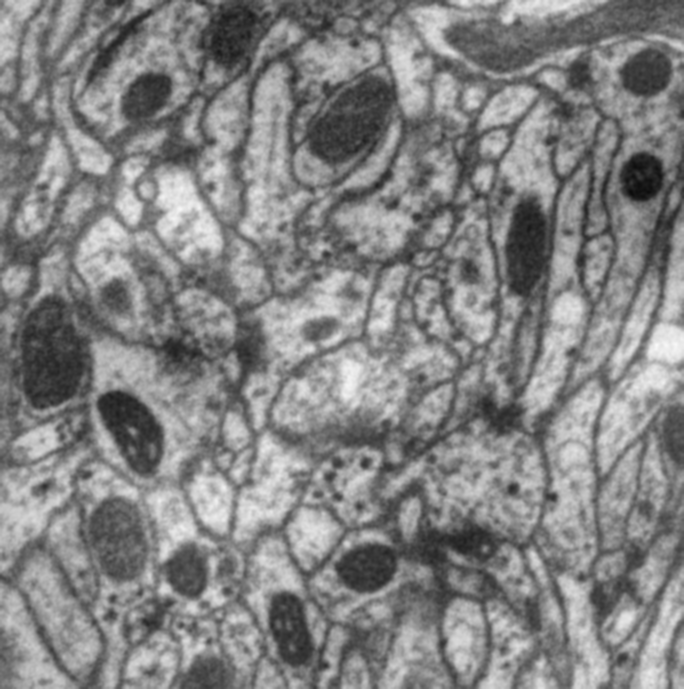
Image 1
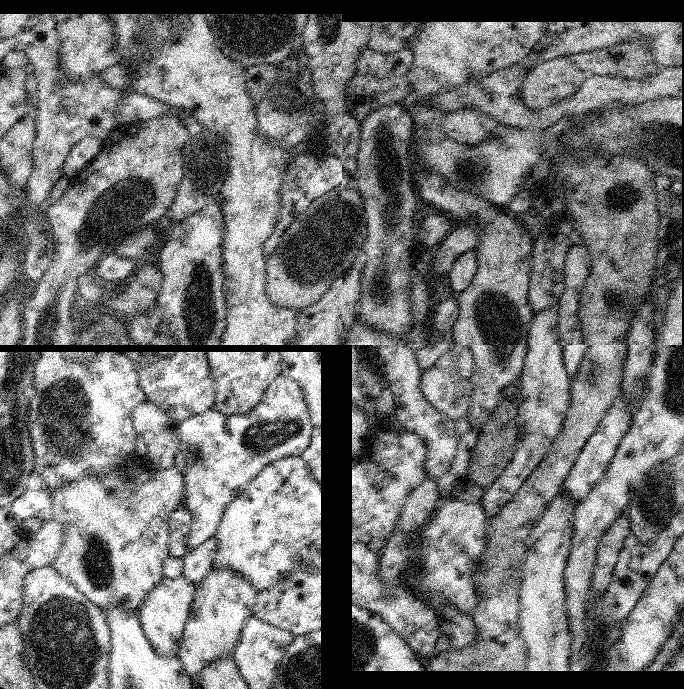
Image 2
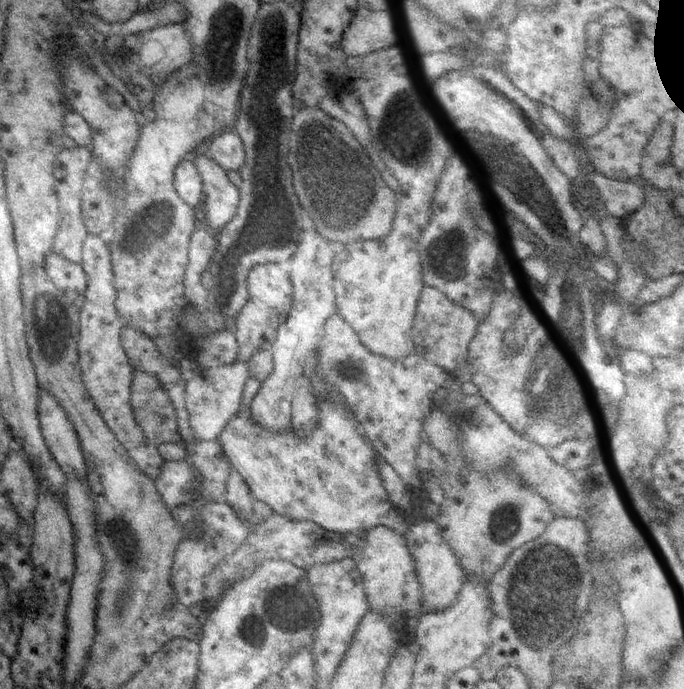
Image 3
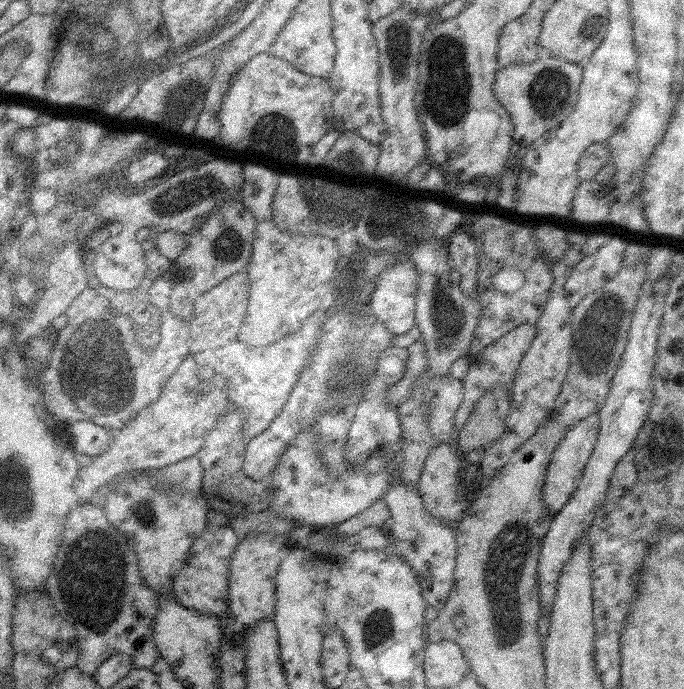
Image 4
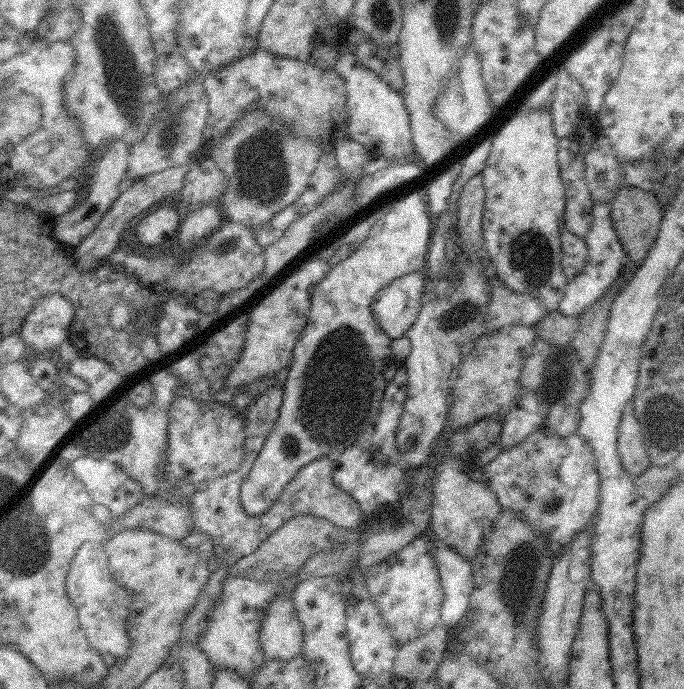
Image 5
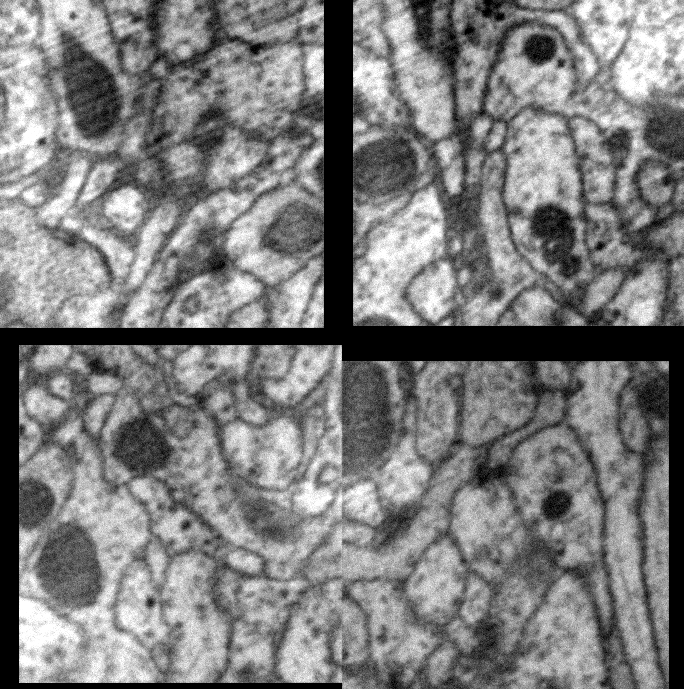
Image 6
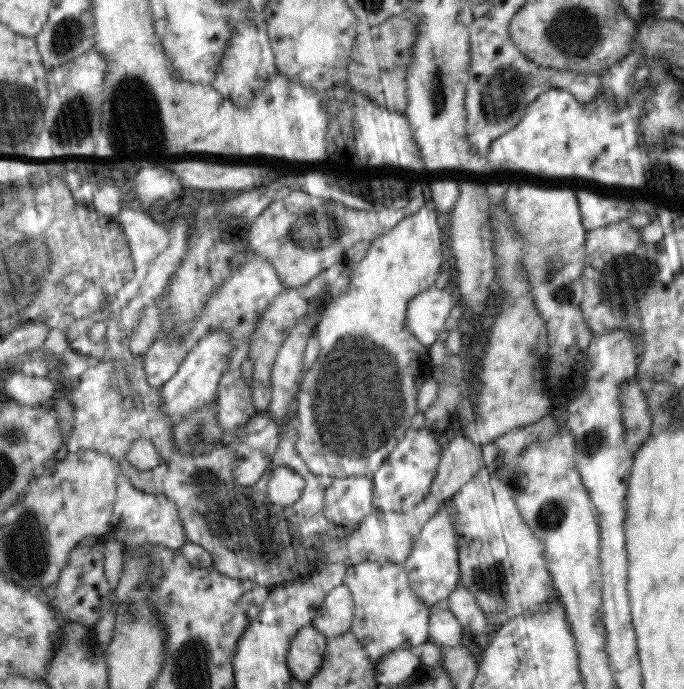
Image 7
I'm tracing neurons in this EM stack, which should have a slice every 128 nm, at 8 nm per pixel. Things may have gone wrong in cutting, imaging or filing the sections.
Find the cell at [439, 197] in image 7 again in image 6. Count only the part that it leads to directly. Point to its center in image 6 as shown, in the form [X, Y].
[482, 15]

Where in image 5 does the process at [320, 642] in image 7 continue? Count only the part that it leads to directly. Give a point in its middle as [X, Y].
[283, 634]

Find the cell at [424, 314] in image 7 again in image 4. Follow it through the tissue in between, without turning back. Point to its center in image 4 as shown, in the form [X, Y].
[397, 296]

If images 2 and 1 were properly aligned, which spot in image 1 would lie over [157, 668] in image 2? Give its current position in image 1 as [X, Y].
[215, 564]

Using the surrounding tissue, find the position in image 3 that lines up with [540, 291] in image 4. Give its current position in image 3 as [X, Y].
[113, 292]

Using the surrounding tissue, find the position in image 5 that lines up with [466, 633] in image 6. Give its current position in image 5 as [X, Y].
[446, 628]

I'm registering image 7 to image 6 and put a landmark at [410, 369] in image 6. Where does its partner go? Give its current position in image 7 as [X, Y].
[420, 355]

